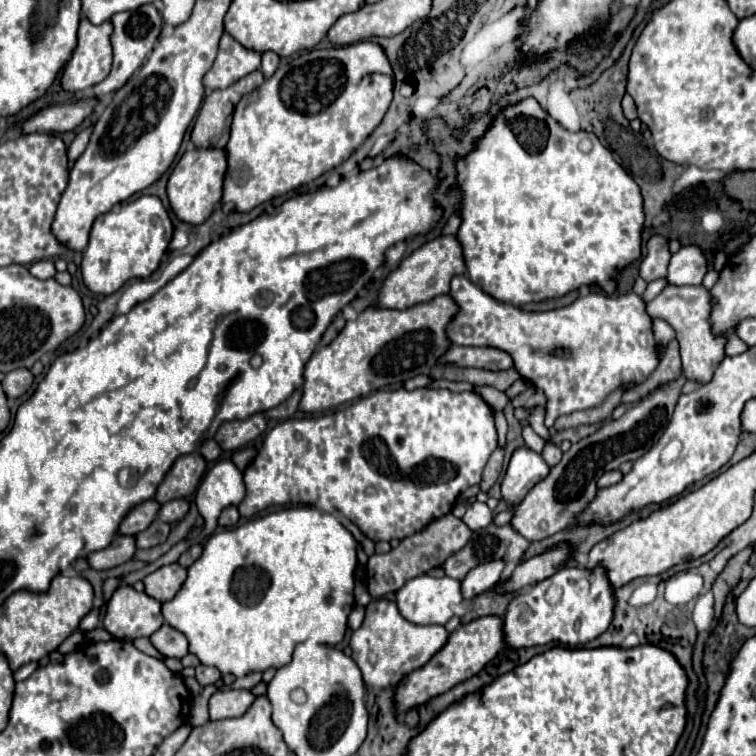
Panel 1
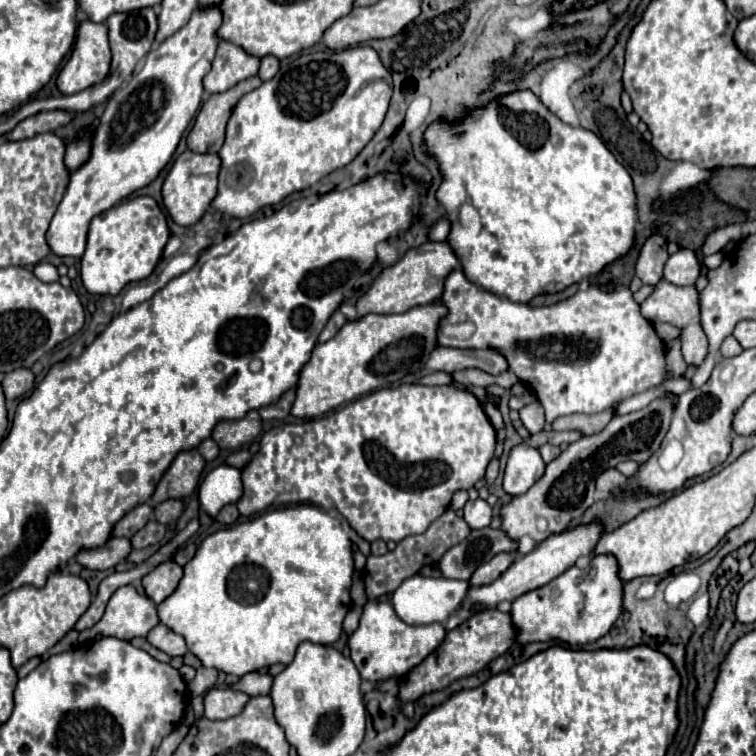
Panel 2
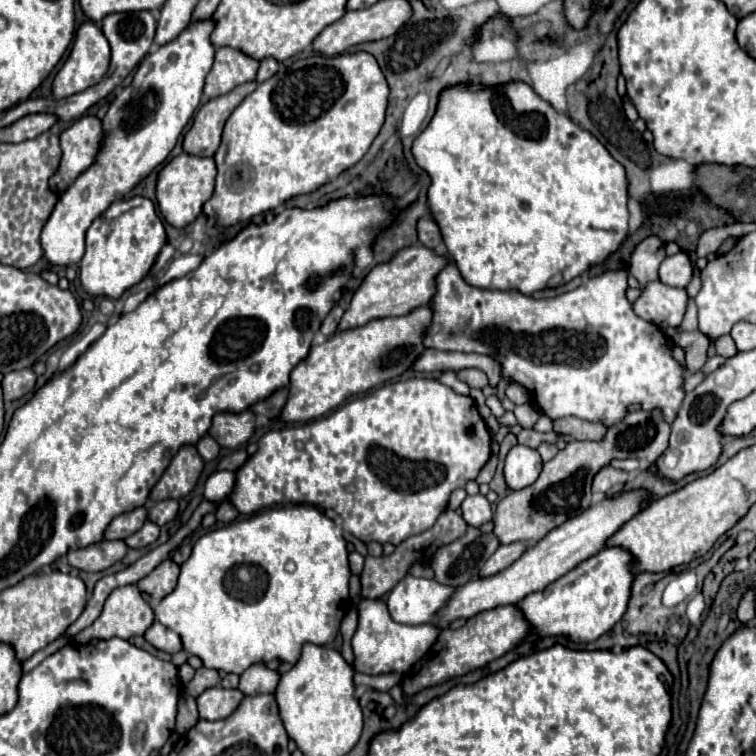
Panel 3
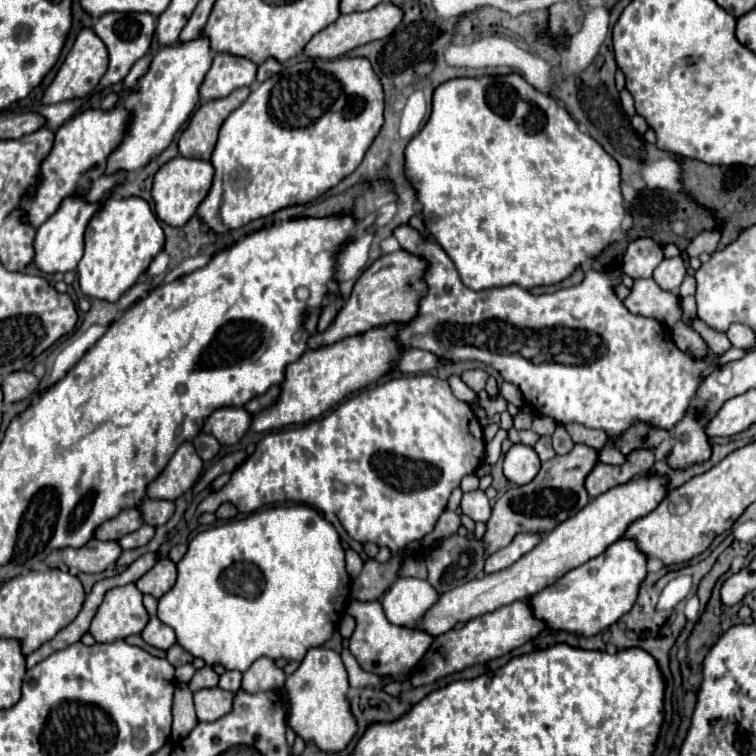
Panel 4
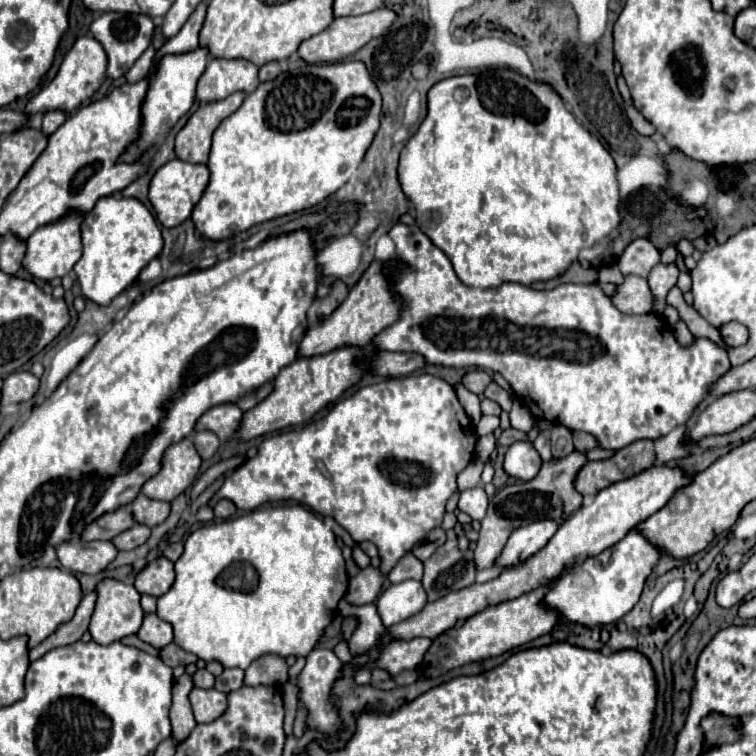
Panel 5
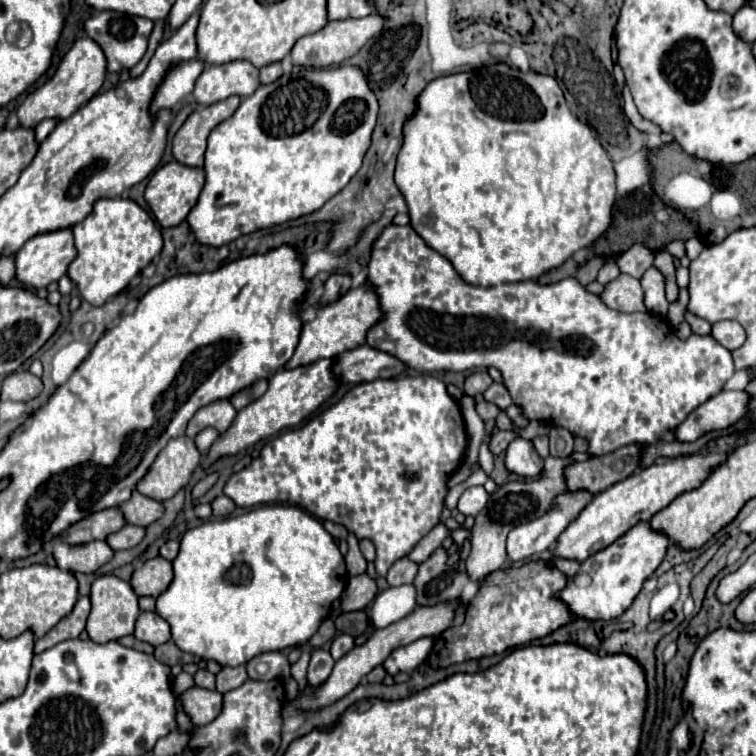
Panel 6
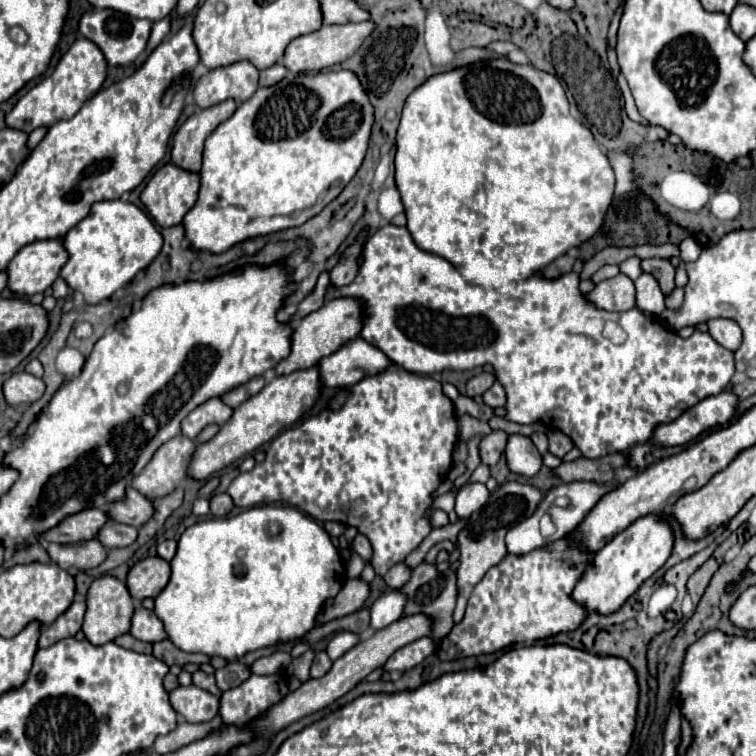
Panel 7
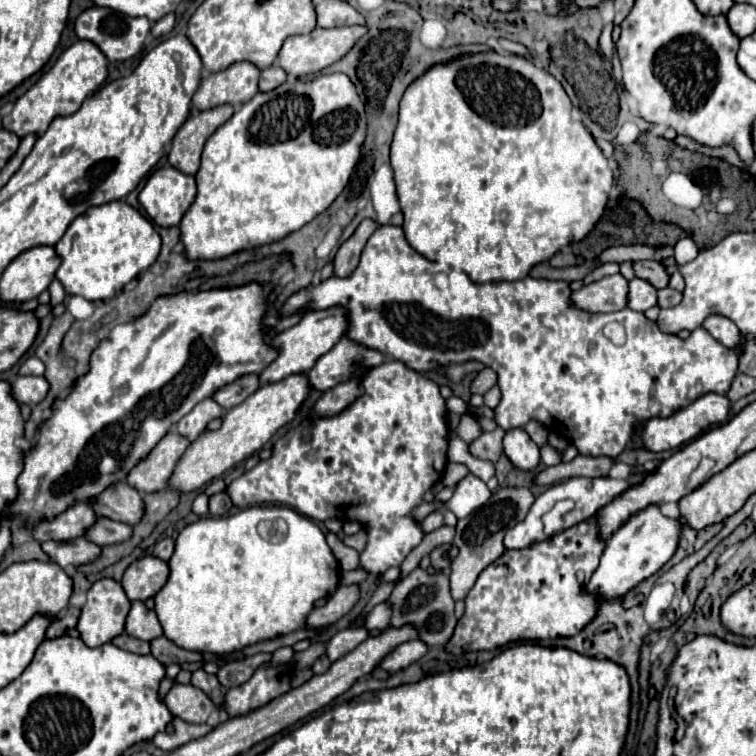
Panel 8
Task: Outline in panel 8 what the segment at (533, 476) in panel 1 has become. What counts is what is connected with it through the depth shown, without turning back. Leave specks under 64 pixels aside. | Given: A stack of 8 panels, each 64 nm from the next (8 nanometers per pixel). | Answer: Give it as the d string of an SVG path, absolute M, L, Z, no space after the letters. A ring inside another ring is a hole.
M512 428L506 432L504 454L510 458L514 468L522 472L534 472L540 464L540 448L522 428Z

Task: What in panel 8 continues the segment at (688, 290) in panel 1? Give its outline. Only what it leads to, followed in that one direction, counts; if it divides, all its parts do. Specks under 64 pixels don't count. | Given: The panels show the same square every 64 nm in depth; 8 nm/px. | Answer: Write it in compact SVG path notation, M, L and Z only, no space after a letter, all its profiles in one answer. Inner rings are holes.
M622 274L606 276L572 292L572 302L588 312L616 312L628 306L628 280Z

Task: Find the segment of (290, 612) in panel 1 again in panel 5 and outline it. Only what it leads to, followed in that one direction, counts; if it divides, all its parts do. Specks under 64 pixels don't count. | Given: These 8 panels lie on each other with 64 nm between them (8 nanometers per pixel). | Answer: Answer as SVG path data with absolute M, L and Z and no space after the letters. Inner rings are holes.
M301 504L266 506L244 516L212 522L192 532L184 544L184 554L176 562L176 580L172 588L158 598L156 614L172 624L174 642L186 652L206 662L218 660L224 668L246 670L256 658L266 654L282 658L308 656L336 616L334 606L338 606L346 590L348 572L334 532Z

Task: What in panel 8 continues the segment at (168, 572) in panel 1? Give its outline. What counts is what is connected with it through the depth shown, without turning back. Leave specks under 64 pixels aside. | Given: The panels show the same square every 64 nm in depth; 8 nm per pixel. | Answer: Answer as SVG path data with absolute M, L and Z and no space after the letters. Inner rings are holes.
M146 556L128 566L122 578L122 586L128 598L134 602L154 598L166 584L166 580L168 580L168 564L156 556Z

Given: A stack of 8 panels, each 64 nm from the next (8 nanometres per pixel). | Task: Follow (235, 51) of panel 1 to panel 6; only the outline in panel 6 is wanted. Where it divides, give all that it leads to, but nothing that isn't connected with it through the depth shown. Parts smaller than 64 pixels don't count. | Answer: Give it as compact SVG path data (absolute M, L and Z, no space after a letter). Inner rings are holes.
M234 60L226 64L208 64L198 76L192 94L198 104L208 106L232 94L250 96L258 86L258 68L248 60Z

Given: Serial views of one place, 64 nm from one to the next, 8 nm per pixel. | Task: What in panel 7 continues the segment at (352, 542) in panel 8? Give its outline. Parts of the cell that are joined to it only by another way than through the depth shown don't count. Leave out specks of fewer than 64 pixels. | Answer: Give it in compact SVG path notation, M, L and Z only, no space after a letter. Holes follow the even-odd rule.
M358 534L352 546L354 546L354 550L362 556L364 562L368 562L368 560L372 558L372 544L370 544L370 540L368 540L366 536L360 536L360 534Z

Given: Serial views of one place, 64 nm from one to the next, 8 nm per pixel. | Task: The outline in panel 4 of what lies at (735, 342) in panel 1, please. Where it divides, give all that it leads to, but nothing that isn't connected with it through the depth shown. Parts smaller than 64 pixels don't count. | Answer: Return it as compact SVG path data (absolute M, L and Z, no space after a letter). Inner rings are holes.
M698 318L692 322L692 328L706 340L706 344L708 344L708 348L714 352L714 354L724 354L726 350L730 350L730 340L728 340L728 336L726 334L722 334L722 332L714 332L712 328L708 328L704 322L700 322Z

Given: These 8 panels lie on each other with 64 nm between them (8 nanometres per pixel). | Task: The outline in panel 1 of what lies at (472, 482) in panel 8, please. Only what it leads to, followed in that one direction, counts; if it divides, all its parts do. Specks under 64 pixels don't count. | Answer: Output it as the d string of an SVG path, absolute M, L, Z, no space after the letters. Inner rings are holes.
M472 502L468 508L466 508L466 514L462 518L462 522L470 528L470 530L482 530L486 528L490 522L492 522L492 512L486 504L482 502Z

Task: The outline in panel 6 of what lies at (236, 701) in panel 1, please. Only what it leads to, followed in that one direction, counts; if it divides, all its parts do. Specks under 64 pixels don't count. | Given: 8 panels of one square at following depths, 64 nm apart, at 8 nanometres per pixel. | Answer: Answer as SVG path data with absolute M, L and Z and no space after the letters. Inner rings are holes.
M194 686L184 692L182 706L186 714L192 718L194 726L202 726L210 724L222 712L222 700L224 696L220 692Z

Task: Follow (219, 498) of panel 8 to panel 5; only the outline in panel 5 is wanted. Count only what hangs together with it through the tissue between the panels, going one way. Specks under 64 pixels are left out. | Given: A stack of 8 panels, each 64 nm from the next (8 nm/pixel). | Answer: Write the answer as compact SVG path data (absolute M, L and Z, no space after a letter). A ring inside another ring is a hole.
M220 500L216 506L214 506L214 516L216 518L230 518L230 516L234 516L234 512L236 512L236 506L230 502L230 500Z

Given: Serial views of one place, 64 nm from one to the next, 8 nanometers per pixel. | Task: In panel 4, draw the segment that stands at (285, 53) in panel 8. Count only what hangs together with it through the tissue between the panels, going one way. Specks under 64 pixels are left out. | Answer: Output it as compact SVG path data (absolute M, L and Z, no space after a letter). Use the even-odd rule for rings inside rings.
M380 2L378 6L374 6L372 10L366 12L352 12L352 14L342 14L334 24L330 24L328 28L324 28L322 32L318 32L304 48L304 52L312 58L326 58L326 60L334 60L346 52L350 52L356 46L368 44L372 40L380 40L380 38L388 38L396 26L402 22L404 18L404 10L400 6L396 6L394 2Z

